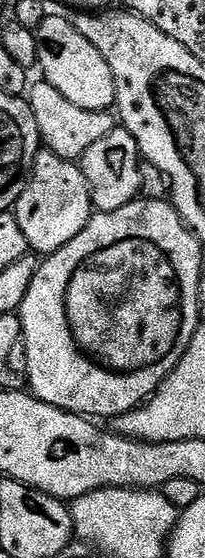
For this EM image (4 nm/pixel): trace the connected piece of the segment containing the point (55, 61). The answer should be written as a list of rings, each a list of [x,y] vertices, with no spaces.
[[[45,16],[44,22],[34,30],[38,43],[38,69],[41,69],[43,80],[48,81],[70,103],[78,103],[78,107],[86,107],[86,111],[111,110],[116,104],[114,91],[114,75],[110,75],[110,67],[102,55],[98,55],[98,47],[86,39],[86,35],[78,35],[71,20],[65,17]]]

